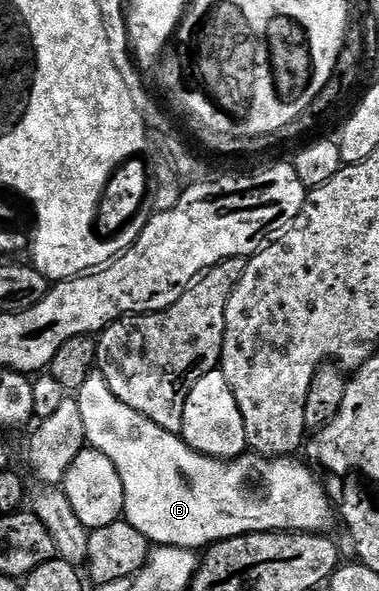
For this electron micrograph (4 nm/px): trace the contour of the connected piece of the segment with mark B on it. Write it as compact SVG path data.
M98 369L85 377L85 385L81 385L77 398L90 450L105 453L121 477L125 489L123 519L151 545L207 549L223 539L258 531L305 531L309 535L322 535L332 530L335 519L337 523L332 500L331 503L327 500L318 477L306 467L308 464L298 463L298 458L244 453L235 459L214 459L197 453L179 435L161 429L161 425L153 425L153 421L129 409L129 405L117 401Z

